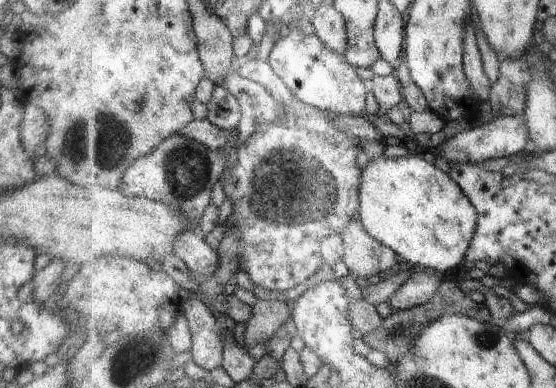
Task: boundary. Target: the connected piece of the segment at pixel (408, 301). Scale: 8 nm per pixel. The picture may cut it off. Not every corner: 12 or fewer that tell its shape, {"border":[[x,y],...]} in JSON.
{"border":[[436,271],[414,272],[389,301],[395,310],[430,303],[441,288]]}

